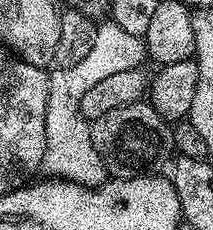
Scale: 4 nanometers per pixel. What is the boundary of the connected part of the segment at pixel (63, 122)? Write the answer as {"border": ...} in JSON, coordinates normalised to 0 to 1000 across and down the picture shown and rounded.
{"border":[[[516,91],[516,135],[474,135],[479,152],[498,152],[498,170],[479,170],[460,204],[432,196],[432,213],[362,283],[230,313],[216,643],[197,717],[239,765],[333,778],[347,796],[408,804],[502,791],[507,765],[488,700],[432,630],[427,522],[385,491],[385,417],[366,404],[366,378],[404,378],[404,361],[423,361],[423,274],[629,274],[629,257],[681,261],[690,252],[681,183],[657,165],[629,187],[648,157],[620,143],[573,152],[573,139],[582,126],[535,135],[535,100]]]}

